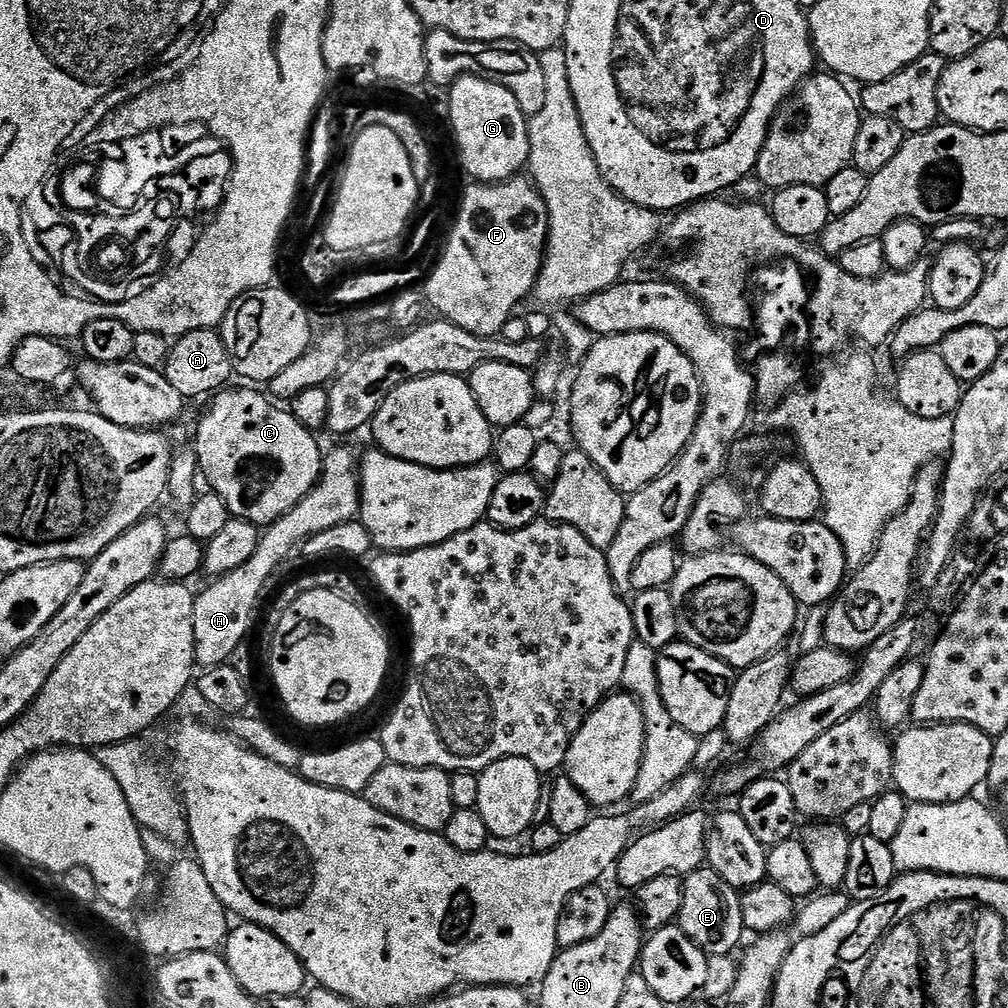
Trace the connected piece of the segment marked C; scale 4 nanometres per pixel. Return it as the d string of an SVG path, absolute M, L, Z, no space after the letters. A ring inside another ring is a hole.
M229 387L211 397L212 405L196 428L194 451L203 479L208 479L207 487L228 503L229 513L254 525L267 526L298 506L298 502L302 502L302 498L316 487L320 471L324 468L325 453L322 448L320 452L317 437L302 426L287 407L278 406L277 401L263 391L255 392L252 389L255 387L244 387L248 388ZM251 460L265 460L276 467L264 484L264 492L257 496L252 496L240 477L244 464Z

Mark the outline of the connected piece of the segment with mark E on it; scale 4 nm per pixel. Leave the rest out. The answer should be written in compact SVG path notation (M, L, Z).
M705 866L689 872L684 876L678 926L710 958L728 956L736 947L741 947L740 939L746 936L740 898L741 893L734 886L730 886L730 882L722 879L713 868Z

